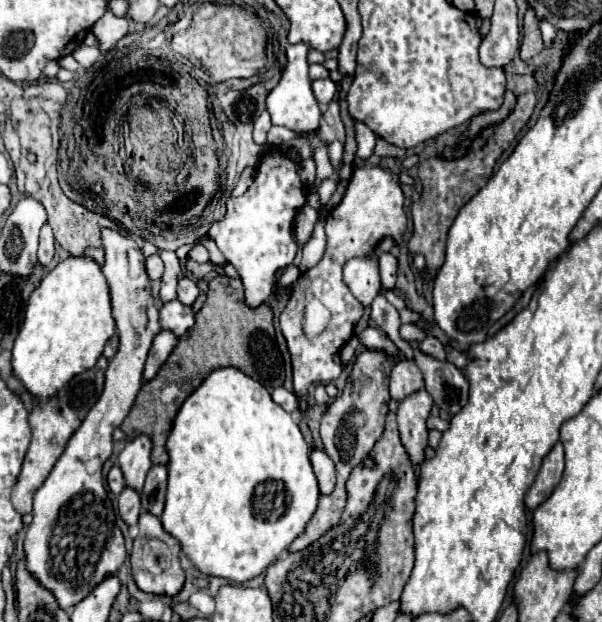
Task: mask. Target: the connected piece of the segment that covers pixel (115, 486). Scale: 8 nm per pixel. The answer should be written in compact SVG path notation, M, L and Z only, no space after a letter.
M114 466L110 472L108 472L108 488L110 488L110 492L112 494L120 494L122 490L124 490L124 476L122 476L122 472L120 472L120 468L118 466Z

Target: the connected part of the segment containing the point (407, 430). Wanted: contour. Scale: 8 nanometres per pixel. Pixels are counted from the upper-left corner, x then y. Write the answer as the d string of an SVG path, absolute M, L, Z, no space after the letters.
M418 390L416 394L410 394L398 402L398 430L402 444L414 462L416 474L420 472L420 462L424 460L424 448L428 444L426 418L430 416L430 408L432 398L426 390Z

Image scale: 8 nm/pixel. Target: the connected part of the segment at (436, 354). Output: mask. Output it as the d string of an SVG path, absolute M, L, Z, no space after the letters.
M426 336L426 338L422 338L420 342L418 342L418 348L422 350L422 352L426 352L428 356L432 356L432 358L436 358L436 360L444 360L446 358L446 352L444 352L444 344L436 338L436 336Z

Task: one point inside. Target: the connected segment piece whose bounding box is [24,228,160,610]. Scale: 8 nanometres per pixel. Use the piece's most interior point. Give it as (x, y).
(73, 543)

